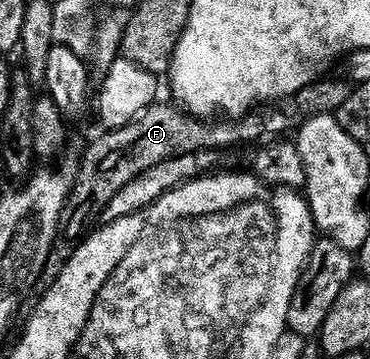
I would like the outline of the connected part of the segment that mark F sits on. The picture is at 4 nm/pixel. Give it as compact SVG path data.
M328 75L309 83L295 95L279 102L279 105L263 104L252 111L235 117L199 117L189 111L183 111L173 102L155 101L142 110L131 123L123 127L112 127L103 130L99 139L94 139L86 147L82 160L77 160L74 181L68 197L62 206L58 218L58 228L52 237L52 245L48 249L48 257L40 269L34 282L33 293L25 295L18 306L16 319L24 325L32 317L32 313L40 305L42 296L60 277L68 257L76 253L88 232L101 220L104 205L114 196L116 189L128 185L136 173L156 165L173 155L183 155L189 151L198 151L202 147L228 149L238 143L261 140L263 133L293 132L313 116L335 114L340 105L348 101L353 91L353 84L345 78Z

